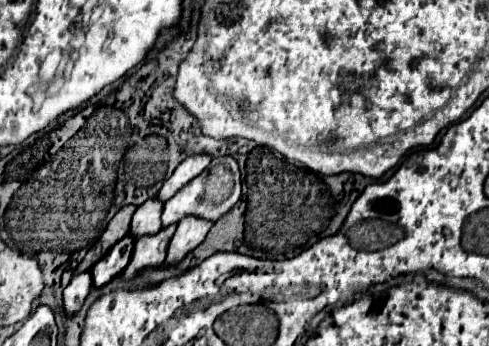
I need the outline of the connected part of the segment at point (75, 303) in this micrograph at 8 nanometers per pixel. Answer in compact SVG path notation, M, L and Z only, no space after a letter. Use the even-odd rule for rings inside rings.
M82 272L82 274L74 276L72 282L64 288L64 316L66 318L70 314L76 314L82 308L84 300L90 294L90 288L92 288L90 272Z

